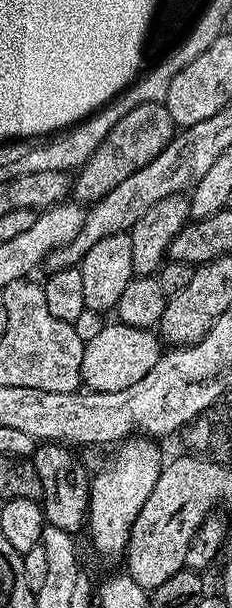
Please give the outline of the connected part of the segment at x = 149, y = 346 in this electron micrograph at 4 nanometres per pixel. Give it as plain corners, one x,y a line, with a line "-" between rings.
118,321
108,322
93,337
93,341
83,344
81,361
81,383
84,388
105,393
117,393
117,389
129,389
136,381
141,381
153,365
157,365
161,354
161,339
154,330
145,327
130,327

